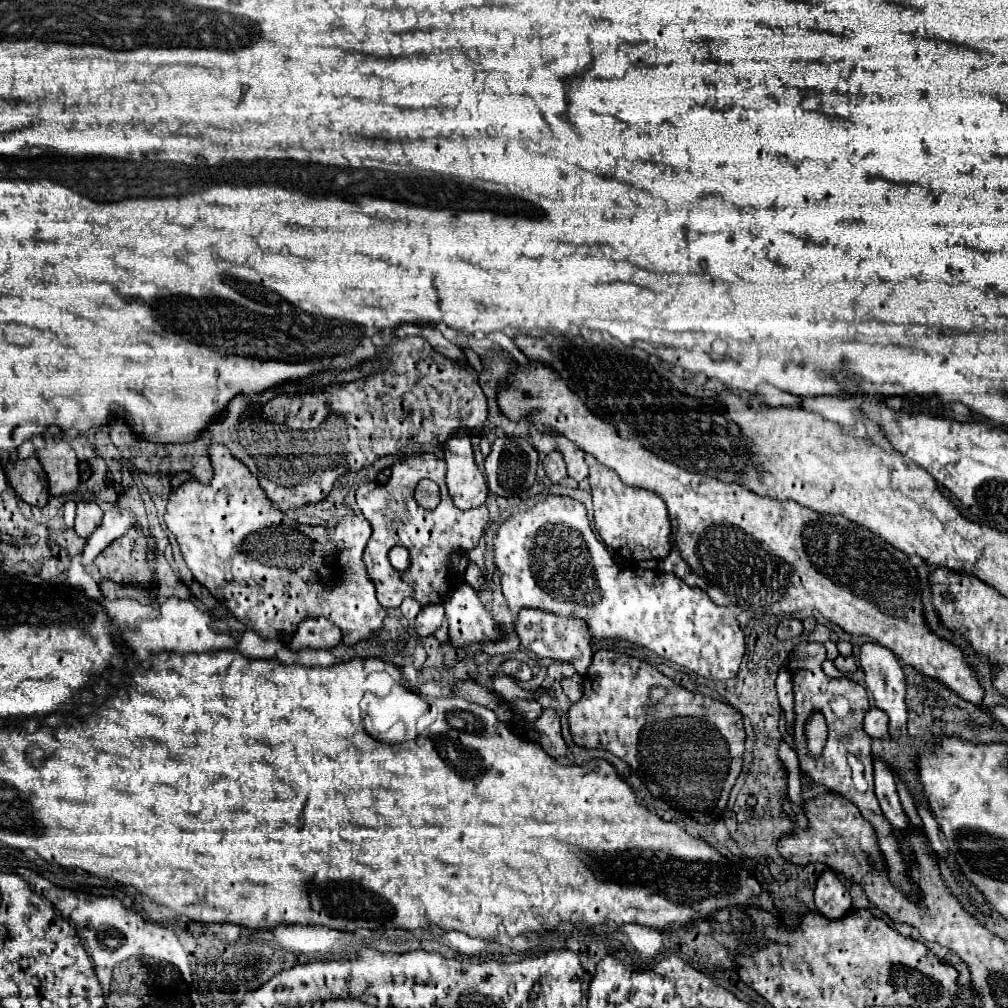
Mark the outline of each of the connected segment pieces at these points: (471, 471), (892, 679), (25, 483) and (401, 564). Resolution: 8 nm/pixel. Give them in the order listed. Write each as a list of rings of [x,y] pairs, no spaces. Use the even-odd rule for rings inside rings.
[[[454,435],[444,447],[444,461],[448,465],[448,491],[458,509],[474,509],[486,501],[488,485],[478,471],[472,455],[470,435]]]
[[[860,643],[858,645],[858,659],[862,669],[866,671],[866,685],[876,701],[876,707],[880,707],[888,717],[890,717],[890,735],[892,739],[900,739],[900,737],[908,737],[906,731],[906,723],[908,723],[908,711],[906,711],[906,685],[904,685],[904,671],[900,661],[896,661],[894,653],[888,651],[886,647],[882,647],[880,643]]]
[[[28,457],[22,461],[8,463],[6,475],[14,491],[22,501],[26,501],[32,507],[44,507],[50,499],[48,491],[48,475],[40,467],[40,461],[36,457]]]
[[[396,545],[396,547],[392,547],[390,549],[390,563],[398,569],[398,571],[406,571],[408,569],[408,551],[404,549],[404,547],[400,547],[400,545]]]

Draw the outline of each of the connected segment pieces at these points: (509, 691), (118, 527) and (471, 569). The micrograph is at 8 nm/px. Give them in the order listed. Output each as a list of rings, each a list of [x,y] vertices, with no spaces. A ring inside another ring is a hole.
[[[498,673],[494,677],[494,689],[504,697],[504,699],[516,699],[516,697],[522,697],[522,699],[536,699],[536,695],[524,691],[522,687],[518,687],[510,677]]]
[[[114,507],[108,509],[104,513],[102,525],[86,541],[86,547],[82,551],[82,563],[92,563],[92,559],[102,551],[102,547],[106,547],[116,537],[122,537],[126,533],[126,529],[132,525],[134,525],[134,515],[130,511],[114,509]],[[88,555],[92,555],[92,557],[86,559]]]
[[[470,561],[470,565],[466,567],[466,573],[464,573],[464,581],[468,583],[468,585],[472,585],[476,591],[480,591],[480,589],[484,589],[484,573],[480,571],[480,567],[474,563],[474,561]]]

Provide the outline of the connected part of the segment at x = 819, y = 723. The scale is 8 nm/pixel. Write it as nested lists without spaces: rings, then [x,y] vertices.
[[[820,711],[812,713],[812,719],[808,719],[806,723],[806,735],[808,735],[808,753],[810,755],[820,755],[826,743],[827,735],[826,723],[824,717],[820,715]]]

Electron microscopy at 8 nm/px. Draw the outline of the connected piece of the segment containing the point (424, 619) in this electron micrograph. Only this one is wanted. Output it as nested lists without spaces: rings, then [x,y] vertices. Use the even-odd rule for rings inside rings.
[[[432,604],[423,607],[415,622],[415,630],[421,637],[433,634],[442,624],[445,610],[442,604]]]

